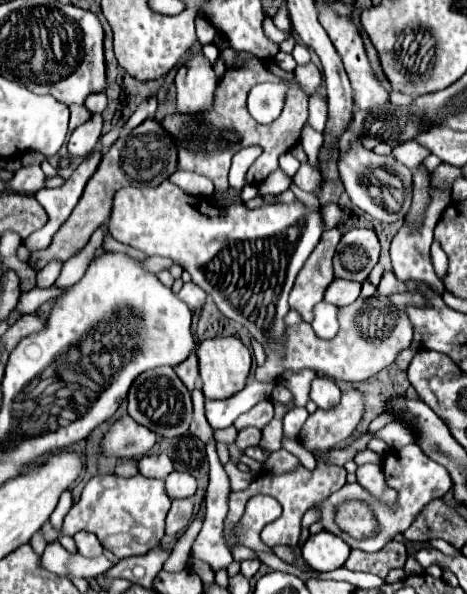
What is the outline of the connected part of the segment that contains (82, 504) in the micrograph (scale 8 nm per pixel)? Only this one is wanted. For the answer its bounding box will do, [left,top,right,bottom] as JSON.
[41,473,171,559]

